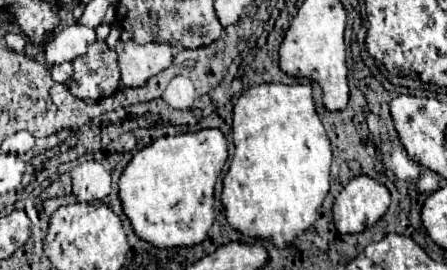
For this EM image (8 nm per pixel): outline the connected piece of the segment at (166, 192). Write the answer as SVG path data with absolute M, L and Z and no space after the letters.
M220 129L160 137L138 151L120 177L120 199L136 235L156 247L200 245L214 223L214 185L228 159Z

